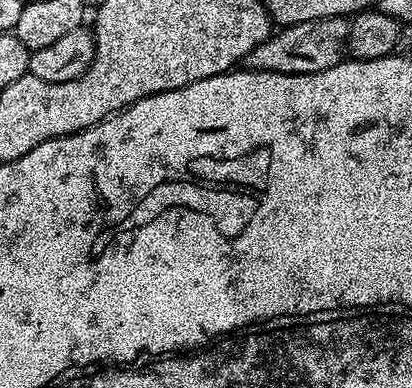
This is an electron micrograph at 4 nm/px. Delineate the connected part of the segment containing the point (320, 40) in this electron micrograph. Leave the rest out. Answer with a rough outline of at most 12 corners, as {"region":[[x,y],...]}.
{"region":[[350,19],[280,27],[245,59],[252,72],[309,74],[342,64]]}

